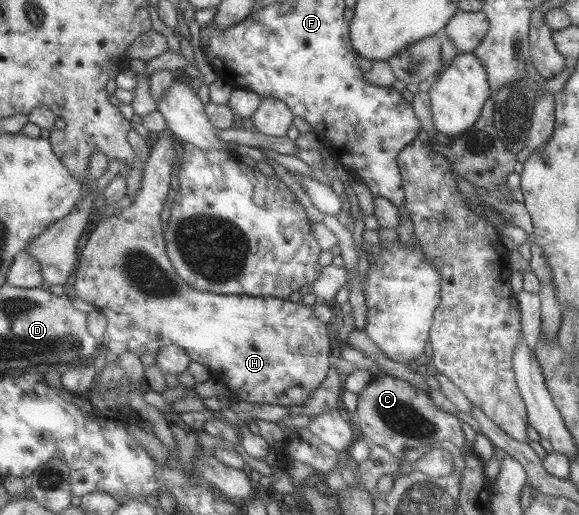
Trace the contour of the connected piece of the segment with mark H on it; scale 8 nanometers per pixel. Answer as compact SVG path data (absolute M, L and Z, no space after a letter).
M169 128L162 133L154 136L151 143L151 154L146 166L144 166L143 185L141 191L136 196L136 201L131 203L129 207L116 212L112 217L104 219L100 222L87 240L86 246L81 252L79 259L79 269L74 280L74 288L76 297L84 302L92 303L96 311L102 312L108 319L107 334L103 338L102 345L116 341L124 341L127 344L127 350L137 356L142 354L158 355L161 348L176 344L186 348L186 352L193 361L209 366L214 370L214 374L218 376L218 380L226 383L231 388L239 400L254 404L278 404L280 406L298 406L305 404L312 397L314 391L324 383L326 377L330 374L330 356L332 356L332 338L330 338L330 329L333 325L329 325L318 315L314 313L312 305L306 305L301 302L291 302L289 299L281 299L272 296L250 296L250 295L223 295L202 289L194 288L182 279L173 265L169 252L167 250L167 240L165 238L164 222L162 222L162 210L166 206L166 198L170 194L170 174L174 171L174 156L176 156L176 148L174 143L177 137Z

